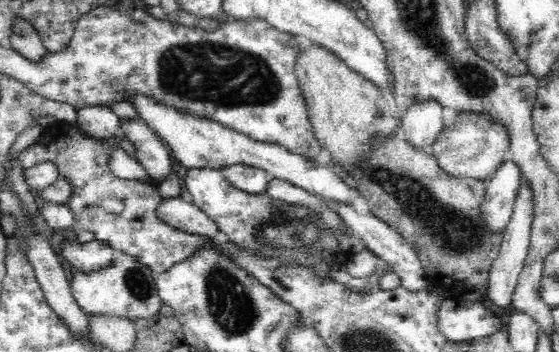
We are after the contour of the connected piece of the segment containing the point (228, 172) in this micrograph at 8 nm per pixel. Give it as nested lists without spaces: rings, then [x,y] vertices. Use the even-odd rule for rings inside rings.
[[[246,165],[225,166],[220,171],[234,188],[250,194],[260,194],[266,191],[271,178],[265,170]]]

